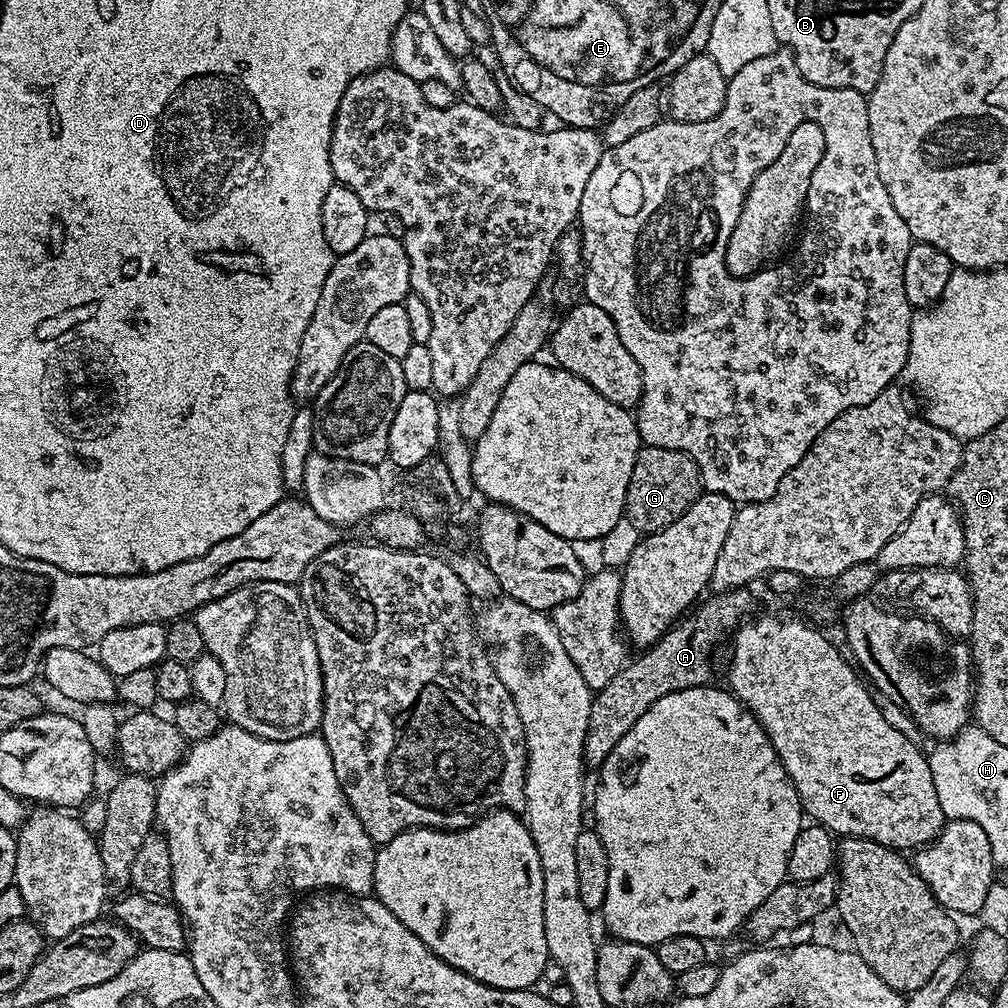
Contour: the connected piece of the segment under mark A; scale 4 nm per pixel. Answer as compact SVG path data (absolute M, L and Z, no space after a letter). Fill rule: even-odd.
M747 587L731 588L729 592L709 595L703 603L693 607L679 623L669 628L663 638L651 644L649 648L643 649L637 660L629 659L624 668L618 670L614 678L610 678L608 685L593 695L590 726L584 739L584 762L589 769L599 770L604 765L604 759L610 754L610 750L614 750L614 746L618 746L618 742L622 742L626 730L630 730L630 726L634 726L634 722L638 722L638 718L642 718L642 714L646 714L646 710L650 710L654 702L658 702L658 698L666 698L666 694L674 694L678 690L703 688L711 681L708 679L712 676L712 651L715 650L716 644L722 643L724 639L725 643L730 634L735 633L749 615L747 612L752 608L752 596L748 591Z

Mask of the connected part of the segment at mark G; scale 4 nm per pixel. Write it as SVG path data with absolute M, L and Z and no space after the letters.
M641 447L626 490L624 516L641 534L657 532L674 522L694 503L702 491L700 471L692 456L678 450Z

